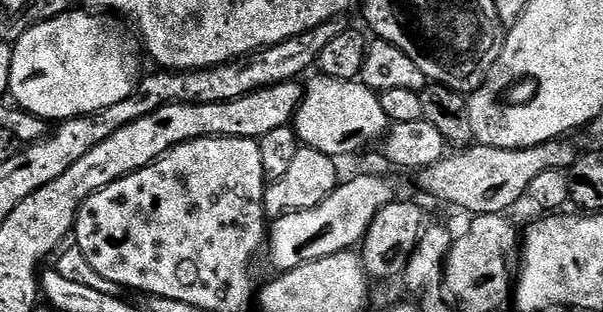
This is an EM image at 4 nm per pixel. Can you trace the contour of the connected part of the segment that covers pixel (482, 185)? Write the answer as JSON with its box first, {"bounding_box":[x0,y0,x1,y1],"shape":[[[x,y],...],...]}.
{"bounding_box":[416,137,579,216],"shape":[[[564,137],[553,138],[550,142],[522,150],[474,144],[466,152],[450,153],[420,171],[416,175],[417,182],[431,197],[450,202],[466,210],[469,216],[505,214],[520,198],[524,199],[528,195],[531,184],[542,172],[547,172],[547,168],[568,170],[577,163],[579,150],[565,141],[569,140]]]}

